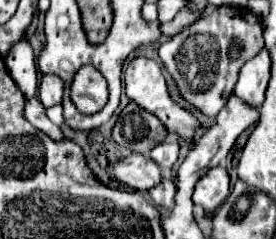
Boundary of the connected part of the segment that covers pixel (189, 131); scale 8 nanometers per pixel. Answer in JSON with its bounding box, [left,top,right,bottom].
[124,58,204,142]

